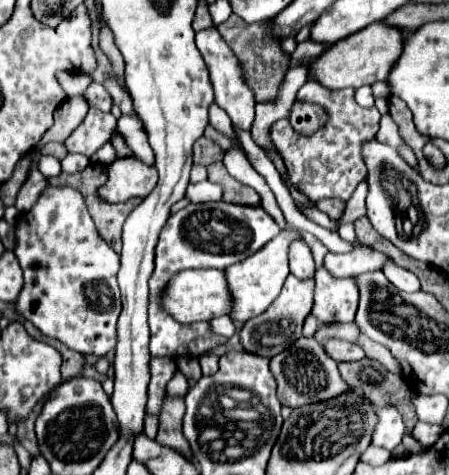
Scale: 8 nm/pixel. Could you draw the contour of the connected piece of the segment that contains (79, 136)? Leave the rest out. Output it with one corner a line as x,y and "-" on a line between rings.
91,108
85,120
71,132
71,136
65,140
65,146
69,152
79,152
91,158
103,144
113,138
117,120
113,114
105,114
101,110

